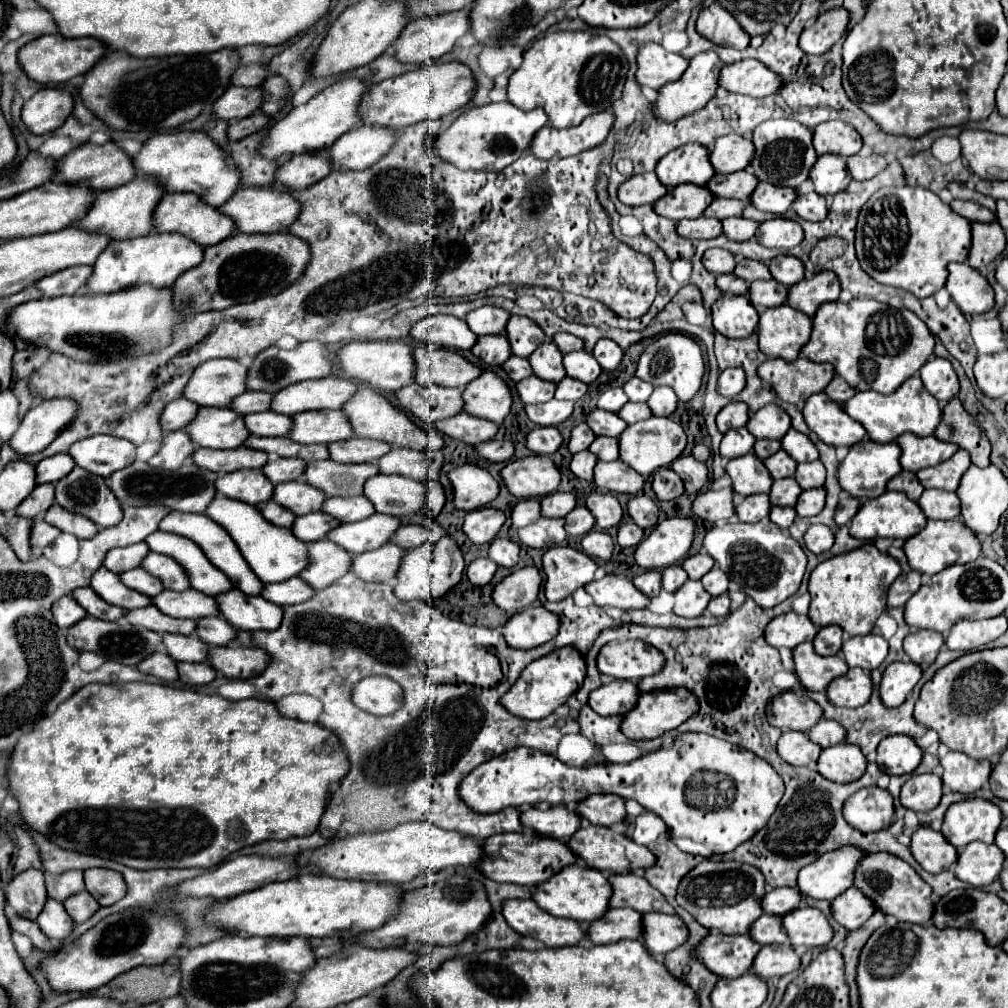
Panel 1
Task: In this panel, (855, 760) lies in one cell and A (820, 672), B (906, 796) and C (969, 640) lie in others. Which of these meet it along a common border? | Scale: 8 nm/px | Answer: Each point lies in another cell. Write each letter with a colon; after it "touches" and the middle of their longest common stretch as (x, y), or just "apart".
A: apart
B: apart
C: apart

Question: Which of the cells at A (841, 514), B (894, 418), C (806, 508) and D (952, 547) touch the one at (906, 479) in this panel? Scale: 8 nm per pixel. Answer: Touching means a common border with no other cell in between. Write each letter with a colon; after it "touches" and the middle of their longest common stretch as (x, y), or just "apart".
A: apart
B: apart
C: apart
D: apart

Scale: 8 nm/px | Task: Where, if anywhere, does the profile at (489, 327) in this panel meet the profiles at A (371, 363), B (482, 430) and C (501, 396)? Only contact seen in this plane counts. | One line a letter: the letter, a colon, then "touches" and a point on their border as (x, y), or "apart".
A: apart
B: apart
C: apart

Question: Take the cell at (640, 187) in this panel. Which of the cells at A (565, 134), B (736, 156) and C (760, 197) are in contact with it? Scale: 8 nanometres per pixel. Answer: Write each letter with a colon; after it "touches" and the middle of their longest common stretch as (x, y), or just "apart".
A: apart
B: apart
C: apart

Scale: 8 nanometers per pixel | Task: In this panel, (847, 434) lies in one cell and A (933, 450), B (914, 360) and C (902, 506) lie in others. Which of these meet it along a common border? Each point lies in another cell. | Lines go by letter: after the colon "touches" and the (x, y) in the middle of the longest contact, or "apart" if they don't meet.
A: apart
B: apart
C: apart

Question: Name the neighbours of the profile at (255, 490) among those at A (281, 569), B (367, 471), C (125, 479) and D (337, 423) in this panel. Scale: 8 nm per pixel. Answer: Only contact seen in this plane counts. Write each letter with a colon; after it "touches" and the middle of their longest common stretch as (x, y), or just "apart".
A: touches (236, 500)
B: apart
C: touches (214, 484)
D: apart

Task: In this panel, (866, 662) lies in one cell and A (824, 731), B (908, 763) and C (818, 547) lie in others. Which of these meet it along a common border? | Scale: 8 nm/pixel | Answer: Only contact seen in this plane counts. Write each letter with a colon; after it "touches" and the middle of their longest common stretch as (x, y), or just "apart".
A: apart
B: apart
C: apart

